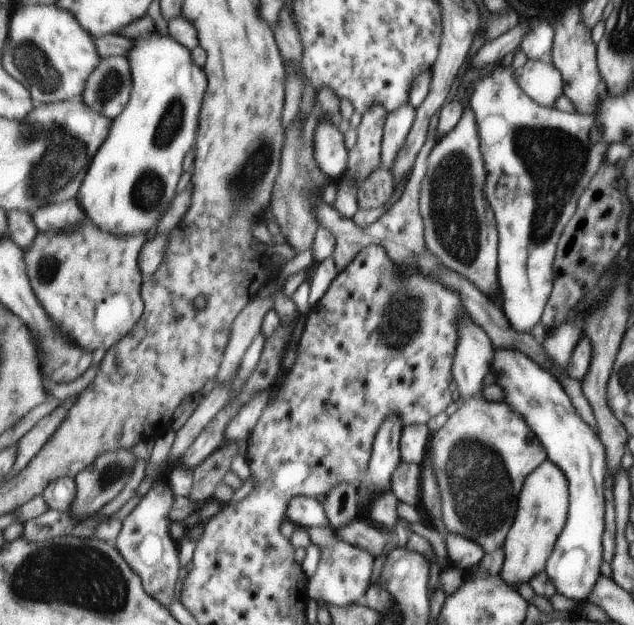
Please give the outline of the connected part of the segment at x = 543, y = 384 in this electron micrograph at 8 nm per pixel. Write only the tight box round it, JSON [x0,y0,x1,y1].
[492,349,605,603]

